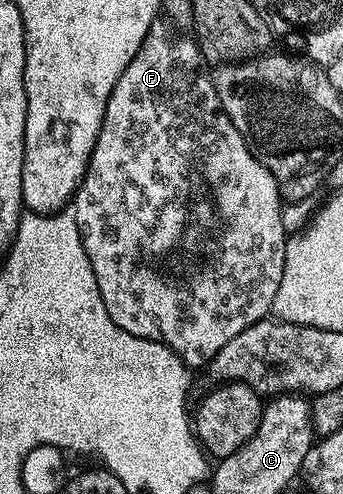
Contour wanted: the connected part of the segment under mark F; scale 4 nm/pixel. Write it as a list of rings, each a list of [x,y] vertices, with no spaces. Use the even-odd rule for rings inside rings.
[[[158,19],[152,23],[143,45],[132,58],[131,65],[123,69],[123,77],[119,77],[107,101],[105,120],[89,158],[85,180],[81,182],[81,188],[72,200],[71,213],[77,219],[83,249],[87,253],[87,261],[91,261],[91,269],[95,273],[103,305],[107,305],[107,313],[111,313],[111,321],[115,321],[119,329],[127,329],[127,333],[135,337],[164,343],[185,362],[186,367],[196,369],[209,364],[215,353],[219,353],[219,349],[223,349],[223,345],[231,341],[231,337],[239,337],[243,329],[255,325],[274,310],[273,302],[283,281],[287,234],[281,216],[283,200],[275,185],[275,177],[271,177],[269,170],[254,157],[239,129],[235,129],[235,125],[221,108],[217,90],[202,60],[198,44],[192,38],[189,40],[175,35],[169,29],[170,24],[164,22]]]

